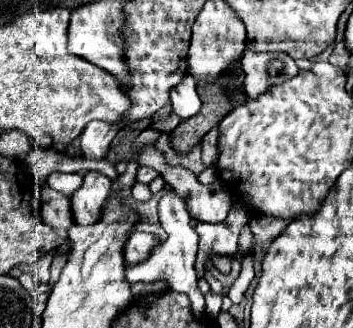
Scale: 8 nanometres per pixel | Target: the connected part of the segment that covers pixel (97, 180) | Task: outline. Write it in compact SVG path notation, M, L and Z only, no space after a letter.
M87 172L83 184L71 196L73 222L77 226L87 226L99 220L103 202L111 192L111 180L99 172Z

